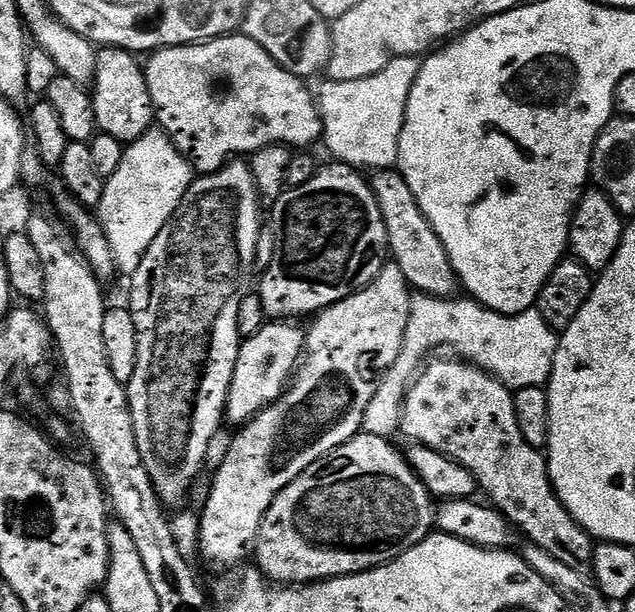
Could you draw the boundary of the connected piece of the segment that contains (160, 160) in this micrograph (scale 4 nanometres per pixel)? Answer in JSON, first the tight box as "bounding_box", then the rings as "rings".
{"bounding_box":[96,129,195,277],"rings":[[[161,129],[145,131],[135,143],[129,144],[123,150],[120,166],[116,169],[116,173],[112,173],[112,177],[106,180],[104,197],[100,197],[100,205],[96,208],[96,218],[108,237],[108,245],[112,245],[114,265],[121,274],[123,271],[126,277],[133,277],[136,269],[140,269],[140,261],[144,261],[144,253],[148,253],[152,241],[160,237],[160,229],[168,225],[180,201],[184,201],[184,193],[188,193],[190,184],[194,182],[195,178],[194,168],[178,152],[174,142]]]}

